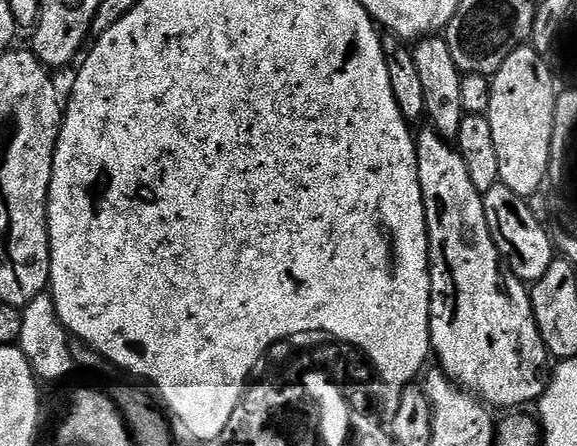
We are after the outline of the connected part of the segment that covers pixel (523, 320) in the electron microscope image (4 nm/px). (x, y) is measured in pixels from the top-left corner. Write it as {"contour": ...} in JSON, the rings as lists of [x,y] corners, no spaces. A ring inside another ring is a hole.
{"contour":[[[433,128],[418,131],[415,138],[415,151],[417,152],[417,172],[419,173],[419,183],[421,184],[421,196],[425,204],[425,216],[427,217],[427,251],[431,261],[431,349],[434,357],[439,357],[438,369],[442,370],[456,386],[462,386],[468,394],[474,394],[477,398],[482,398],[488,406],[498,408],[498,406],[511,406],[507,408],[523,408],[526,402],[538,403],[547,390],[547,383],[553,373],[552,367],[547,367],[549,355],[547,345],[543,342],[541,332],[535,323],[533,308],[531,307],[531,295],[528,287],[517,275],[505,273],[505,263],[499,256],[499,249],[493,240],[493,236],[487,227],[485,220],[485,208],[483,207],[483,195],[477,188],[473,188],[473,180],[469,180],[469,168],[465,168],[465,160],[459,155],[458,149],[448,139]]]}

